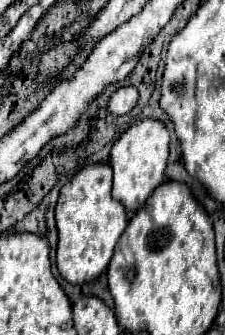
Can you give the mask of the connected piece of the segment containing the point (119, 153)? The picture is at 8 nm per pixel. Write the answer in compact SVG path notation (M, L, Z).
M142 119L134 123L112 145L110 151L110 165L114 169L112 195L126 207L128 215L134 215L146 203L150 193L164 181L164 169L170 155L168 145L170 145L170 133L166 125L158 119Z

